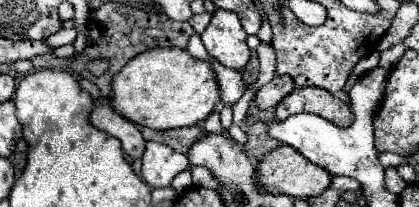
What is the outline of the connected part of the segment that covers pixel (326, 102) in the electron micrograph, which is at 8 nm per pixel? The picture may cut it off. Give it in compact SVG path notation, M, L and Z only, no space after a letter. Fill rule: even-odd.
M298 88L292 90L280 104L276 106L276 118L286 120L292 114L310 112L318 114L336 126L344 128L350 126L354 116L350 112L350 106L338 98L334 98L330 92L324 92L322 88Z

